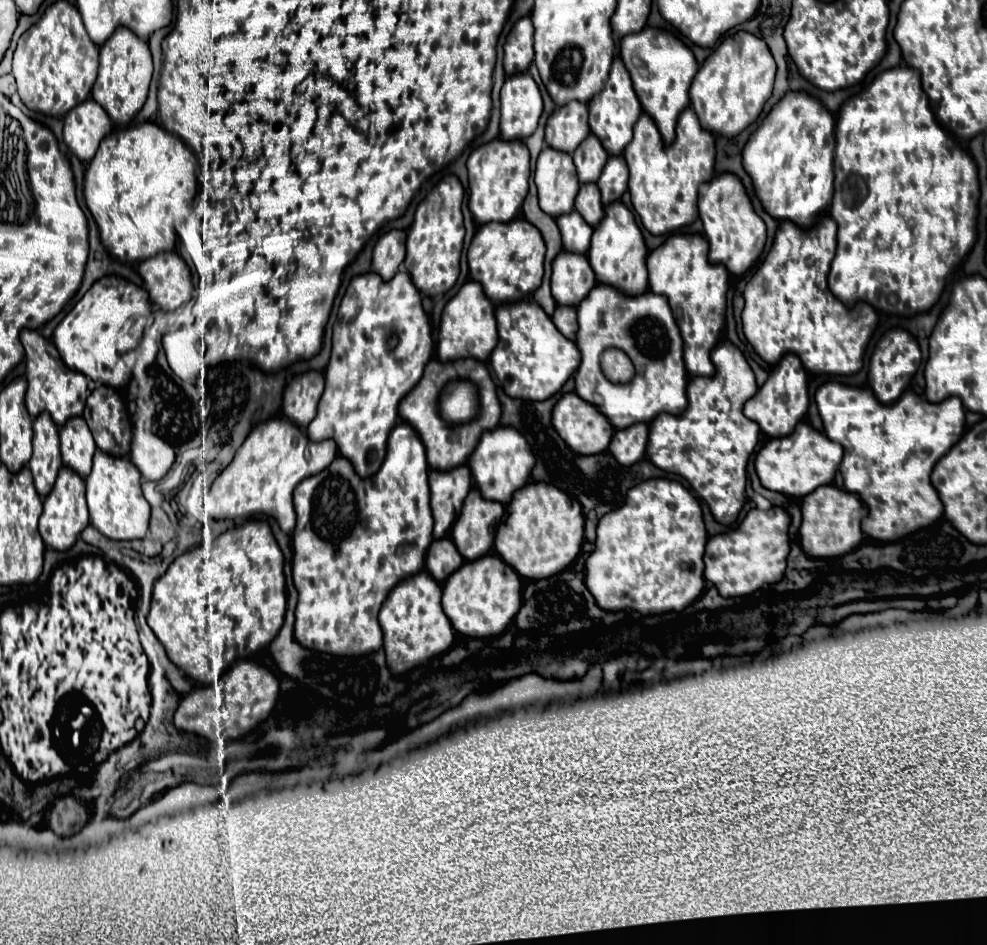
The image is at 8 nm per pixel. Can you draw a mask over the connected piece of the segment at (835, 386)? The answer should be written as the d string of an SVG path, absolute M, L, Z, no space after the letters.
M828 382L816 390L816 404L824 422L824 432L832 442L838 442L844 448L844 460L840 464L840 472L844 478L844 486L848 492L854 492L862 498L862 502L870 508L868 516L862 522L862 530L880 542L894 542L904 534L912 534L912 530L920 530L930 526L942 516L942 502L938 492L930 484L930 472L934 464L956 444L956 428L958 440L964 432L964 406L960 398L952 396L944 402L932 404L920 398L914 392L904 392L900 400L894 404L882 404L872 390L852 388L838 382Z

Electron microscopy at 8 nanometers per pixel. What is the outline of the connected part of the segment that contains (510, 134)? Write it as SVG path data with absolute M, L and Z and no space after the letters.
M530 74L508 76L500 92L500 138L526 140L542 114L542 96Z

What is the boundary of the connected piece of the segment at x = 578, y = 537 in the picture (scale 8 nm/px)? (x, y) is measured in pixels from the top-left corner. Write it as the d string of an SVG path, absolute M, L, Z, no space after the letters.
M528 482L512 496L506 506L506 518L496 532L494 548L500 558L520 576L530 580L550 578L562 572L580 552L584 538L582 506L556 486L546 482Z

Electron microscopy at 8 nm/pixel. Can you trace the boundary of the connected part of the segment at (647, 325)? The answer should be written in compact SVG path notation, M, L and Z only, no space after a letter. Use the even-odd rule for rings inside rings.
M596 284L588 298L580 302L578 306L578 334L576 334L576 346L582 354L582 362L576 370L574 382L576 382L576 394L584 398L586 402L592 402L610 422L614 428L628 428L636 422L652 422L658 414L668 412L668 414L682 414L686 410L686 366L682 360L682 338L680 330L676 326L676 320L672 316L672 310L668 306L668 298L660 294L652 294L650 290L640 294L640 296L626 296L620 290L606 286L606 284ZM606 348L620 348L624 350L634 368L636 376L630 384L612 384L604 378L600 370L600 354Z

